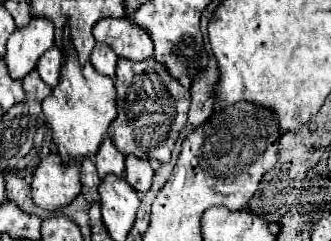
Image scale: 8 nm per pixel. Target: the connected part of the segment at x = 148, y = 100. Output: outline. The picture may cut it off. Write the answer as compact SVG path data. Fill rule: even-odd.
M120 58L116 64L114 86L118 118L112 122L108 136L114 146L126 156L126 182L136 192L146 192L150 190L154 178L154 170L148 160L158 160L162 164L170 162L170 152L176 144L176 138L186 126L190 92L178 80L174 80L168 70L154 58L144 62L130 62L126 58Z

